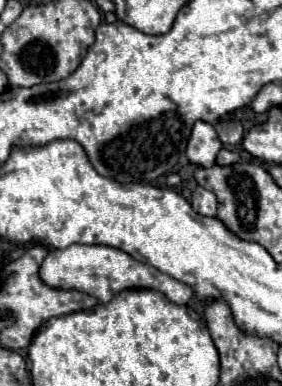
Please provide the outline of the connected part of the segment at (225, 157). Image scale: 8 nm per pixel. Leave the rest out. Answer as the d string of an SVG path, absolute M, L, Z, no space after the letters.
M221 149L219 151L219 157L217 157L217 165L233 165L239 161L239 153L233 151L233 149Z

